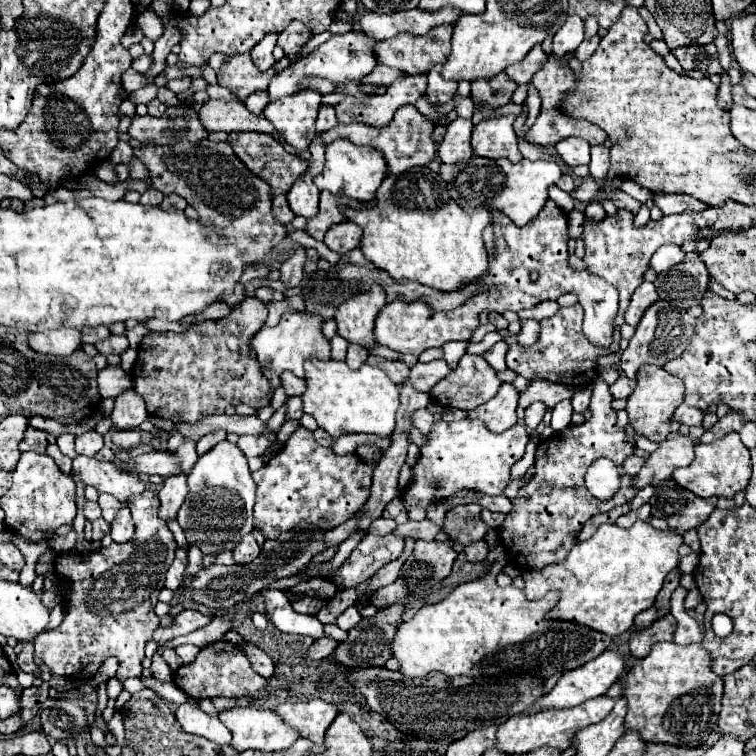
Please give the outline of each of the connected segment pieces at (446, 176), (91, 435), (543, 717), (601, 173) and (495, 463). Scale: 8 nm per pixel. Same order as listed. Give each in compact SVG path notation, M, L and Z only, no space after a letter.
M472 157L470 161L456 165L442 165L440 177L448 183L448 193L464 209L480 209L484 203L488 209L500 209L506 213L518 227L524 227L534 219L548 201L548 187L556 185L562 177L562 169L554 161L530 161L522 159L520 163L510 163L508 159L488 159Z
M86 431L76 437L76 453L80 455L94 457L102 447L104 447L104 439L96 431Z
M608 695L596 697L596 699L588 699L582 705L576 707L566 707L566 709L544 709L538 713L520 713L514 715L512 719L508 719L506 723L502 723L498 727L498 741L496 747L504 753L512 753L512 755L520 755L520 753L530 753L534 749L540 749L544 745L556 747L556 749L568 749L576 731L580 731L582 727L600 723L614 707L614 699Z
M594 145L590 149L592 153L592 159L590 159L590 175L596 179L596 181L602 181L608 173L608 167L610 167L610 155L608 155L608 147L606 145Z
M462 419L454 423L438 421L426 437L420 449L420 459L412 467L414 477L404 497L406 505L426 507L434 501L442 501L460 489L474 489L486 495L498 495L510 481L512 465L522 459L528 443L526 425L516 423L512 429L502 433L488 431L480 421Z

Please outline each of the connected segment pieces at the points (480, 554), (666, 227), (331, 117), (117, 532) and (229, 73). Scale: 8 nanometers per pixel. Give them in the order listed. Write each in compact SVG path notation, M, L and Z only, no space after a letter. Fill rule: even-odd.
M474 541L470 543L468 547L464 547L464 553L466 553L466 559L472 561L472 563L478 563L478 561L484 561L486 555L488 555L488 545L486 541Z
M726 201L724 209L708 207L700 213L688 211L688 213L680 213L680 215L668 215L668 217L662 217L660 221L650 221L646 227L640 227L640 229L636 229L632 221L634 221L634 215L630 211L620 209L614 217L606 217L600 223L594 223L594 221L586 223L584 233L582 233L582 239L586 243L586 255L584 255L586 271L606 279L620 293L620 313L618 313L616 323L622 323L622 313L628 307L634 289L644 281L642 275L650 267L648 265L650 257L654 255L654 251L658 247L670 245L670 243L682 245L686 241L712 239L722 231L732 231L732 233L746 231L748 227L754 225L754 209L746 207L742 203L736 203L736 201ZM606 257L608 257L608 261L606 261ZM610 261L612 261L612 267L610 267ZM604 263L608 263L608 265L604 265Z
M320 105L320 113L318 113L318 121L316 121L316 131L326 131L330 127L334 127L338 123L336 115L334 115L334 107L330 105Z
M122 505L122 509L118 511L118 515L110 527L112 527L110 535L116 543L126 543L134 535L134 523L130 517L130 509L126 505Z
M250 53L232 55L228 63L222 65L218 71L218 83L230 89L236 97L246 99L256 91L266 91L270 79L274 77L274 67L268 71L260 71L254 63Z

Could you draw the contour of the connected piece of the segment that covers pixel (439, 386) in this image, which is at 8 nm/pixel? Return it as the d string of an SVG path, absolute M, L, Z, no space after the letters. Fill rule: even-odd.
M464 355L458 367L432 387L430 397L446 409L470 411L496 395L502 383L484 357Z

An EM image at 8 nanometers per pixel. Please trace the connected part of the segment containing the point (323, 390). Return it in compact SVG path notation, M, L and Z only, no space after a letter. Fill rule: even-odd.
M312 359L312 361L306 361L304 369L306 369L306 383L308 383L308 387L302 395L304 413L310 413L316 419L318 427L322 427L332 437L338 437L344 433L374 433L378 437L392 435L392 431L396 427L396 413L400 409L400 401L398 401L400 387L380 367L366 363L358 371L352 371L344 361Z

